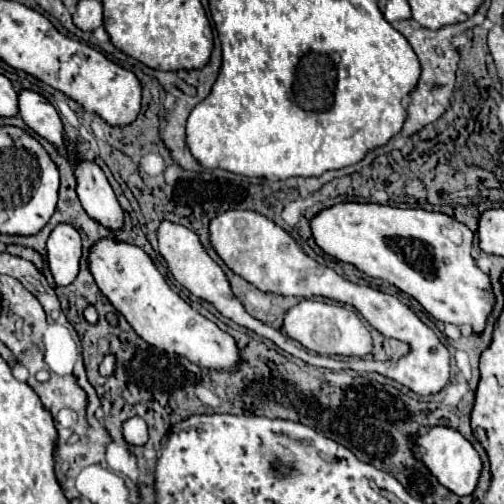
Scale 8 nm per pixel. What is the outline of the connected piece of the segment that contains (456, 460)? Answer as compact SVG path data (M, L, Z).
M440 425L430 427L424 435L416 435L416 439L412 439L412 455L416 455L416 459L420 459L428 467L428 471L452 493L470 495L476 489L478 475L482 471L480 455L456 429Z

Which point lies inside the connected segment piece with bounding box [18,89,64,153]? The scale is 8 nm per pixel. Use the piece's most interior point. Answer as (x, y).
(37, 112)

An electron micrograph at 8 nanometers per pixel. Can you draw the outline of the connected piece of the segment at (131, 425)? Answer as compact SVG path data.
M132 417L122 425L124 431L124 439L132 445L144 445L148 441L148 427L144 423L144 419L140 417Z

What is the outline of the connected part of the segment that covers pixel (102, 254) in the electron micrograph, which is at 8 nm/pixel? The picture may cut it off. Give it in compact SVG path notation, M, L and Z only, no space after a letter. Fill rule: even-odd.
M114 237L98 239L88 249L86 263L98 289L110 299L116 311L124 315L124 319L146 343L162 351L178 353L200 367L222 371L236 369L240 357L234 339L228 333L224 333L216 323L202 317L186 301L182 301L168 287L154 261L138 245L124 243Z

